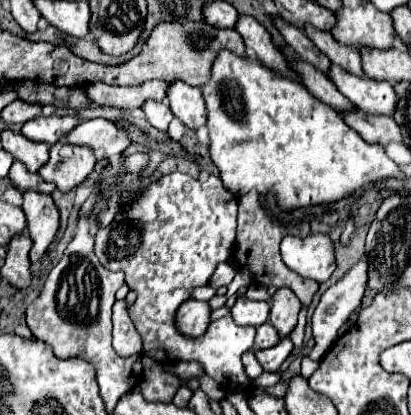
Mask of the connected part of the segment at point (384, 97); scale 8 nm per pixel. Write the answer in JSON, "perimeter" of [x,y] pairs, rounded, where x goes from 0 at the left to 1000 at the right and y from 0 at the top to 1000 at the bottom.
{"perimeter":[[[805,157],[800,176],[815,210],[893,277],[942,277],[961,272],[961,214],[942,195],[908,195],[898,186],[864,186],[820,157]]]}

